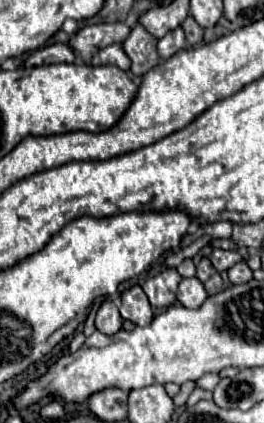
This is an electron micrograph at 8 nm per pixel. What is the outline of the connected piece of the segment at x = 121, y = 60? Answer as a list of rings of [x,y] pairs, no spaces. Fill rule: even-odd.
[[[112,44],[112,46],[106,46],[102,48],[94,58],[92,58],[92,64],[94,66],[100,66],[100,64],[114,64],[122,70],[128,70],[130,68],[130,58],[124,54],[122,46],[120,44]]]

